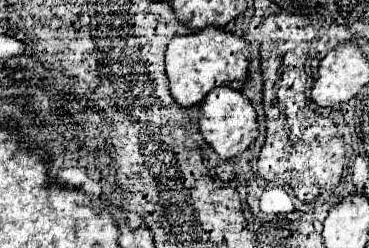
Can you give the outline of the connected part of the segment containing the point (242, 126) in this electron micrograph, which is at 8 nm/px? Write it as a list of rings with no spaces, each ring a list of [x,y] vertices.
[[[228,86],[214,88],[200,104],[200,120],[198,128],[202,138],[216,150],[216,154],[224,160],[242,154],[256,138],[258,138],[258,122],[256,122],[256,112],[250,104],[250,100],[242,94],[236,92]]]

